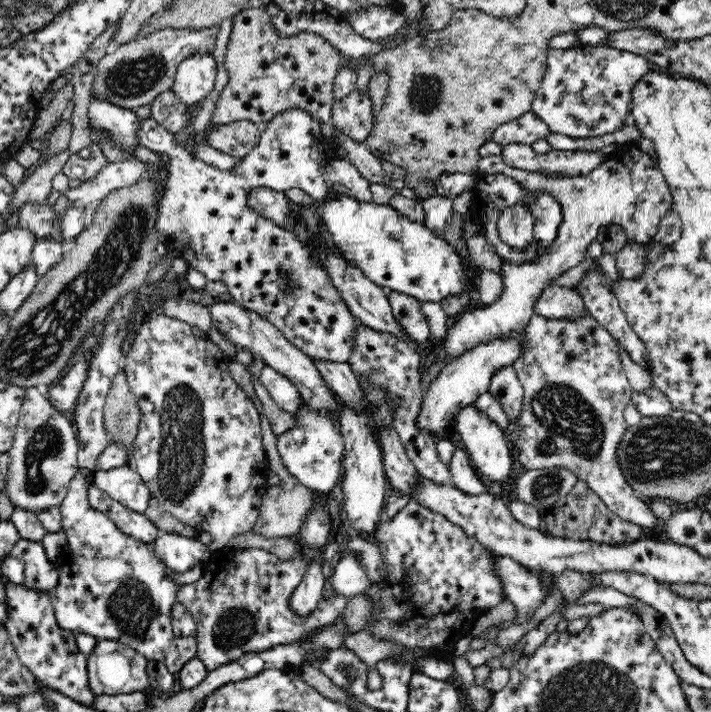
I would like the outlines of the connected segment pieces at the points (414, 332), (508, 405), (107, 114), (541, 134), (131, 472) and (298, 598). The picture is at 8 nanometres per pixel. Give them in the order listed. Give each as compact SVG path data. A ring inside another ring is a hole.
M389 290L387 297L400 329L412 338L412 341L427 342L431 338L426 318L417 311L416 299L406 293Z
M502 366L492 376L489 392L500 402L509 421L515 421L522 410L524 390L513 366Z
M94 97L88 112L91 129L96 129L98 133L108 133L110 139L124 149L133 151L133 146L139 144L137 130L144 120L138 118L134 110Z
M526 112L512 122L501 124L492 134L491 140L498 144L510 143L534 144L550 134L551 130L534 112Z
M132 464L113 470L93 472L93 483L120 504L137 513L144 513L152 495Z
M317 562L308 564L302 582L297 586L296 592L290 598L290 608L298 616L310 616L312 610L323 600L322 592L325 583L322 566Z

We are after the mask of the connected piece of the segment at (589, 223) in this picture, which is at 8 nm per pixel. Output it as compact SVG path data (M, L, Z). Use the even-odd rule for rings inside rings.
M643 136L622 138L614 152L608 154L606 162L588 172L586 176L546 176L543 172L528 172L512 168L504 162L501 155L480 157L480 172L512 177L529 192L551 194L563 210L564 220L560 224L558 236L546 247L545 253L533 258L529 263L514 265L502 261L501 277L503 291L500 298L481 309L461 313L460 318L448 330L444 342L437 345L433 364L421 372L422 387L430 387L450 362L474 349L480 343L493 339L506 339L513 333L526 329L530 319L535 316L534 306L538 296L552 280L566 270L578 266L587 257L587 248L596 241L598 229L607 224L620 224L629 242L649 243L658 232L662 216L673 208L673 196L659 167L654 143Z

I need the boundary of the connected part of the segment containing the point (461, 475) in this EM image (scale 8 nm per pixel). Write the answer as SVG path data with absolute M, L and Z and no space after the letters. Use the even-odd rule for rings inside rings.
M450 432L448 435L452 436L453 441L457 443L457 450L452 456L452 461L449 466L450 474L452 475L453 484L460 488L462 492L478 496L486 493L487 489L484 482L480 479L478 472L470 463L465 448L459 444L457 439Z

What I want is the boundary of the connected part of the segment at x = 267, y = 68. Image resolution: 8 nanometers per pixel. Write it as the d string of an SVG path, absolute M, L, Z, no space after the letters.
M251 6L244 8L236 14L229 35L225 53L225 67L228 71L229 81L215 102L208 130L237 121L251 121L253 124L263 126L274 116L296 107L306 110L321 124L330 123L331 106L334 101L332 95L334 78L336 72L346 64L357 70L357 59L342 54L330 45L328 39L308 31L302 31L295 35L278 35L278 31L272 23L272 15L266 8Z

